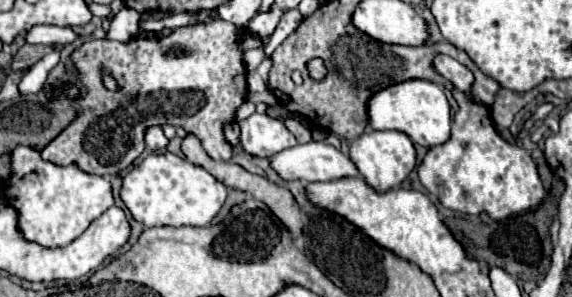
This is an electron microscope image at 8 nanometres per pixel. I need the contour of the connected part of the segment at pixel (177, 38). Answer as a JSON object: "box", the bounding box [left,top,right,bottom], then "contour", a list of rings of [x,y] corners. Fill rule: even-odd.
{"box":[40,20,246,176],"contour":[[[216,20],[202,26],[188,26],[176,28],[167,37],[158,38],[132,38],[128,42],[116,40],[88,40],[78,46],[70,54],[70,62],[74,66],[72,74],[78,74],[78,86],[82,86],[82,98],[74,98],[70,102],[76,110],[76,118],[40,152],[42,160],[70,166],[78,164],[84,172],[104,176],[104,174],[120,174],[126,170],[146,148],[144,136],[150,126],[174,126],[184,128],[188,134],[194,134],[210,158],[214,160],[230,160],[232,148],[224,142],[222,126],[232,122],[234,110],[246,100],[246,68],[242,62],[242,36],[236,32],[234,24]],[[182,46],[190,54],[182,58],[166,56],[166,48]],[[100,74],[110,74],[116,80],[118,90],[110,90],[104,86]]]}

